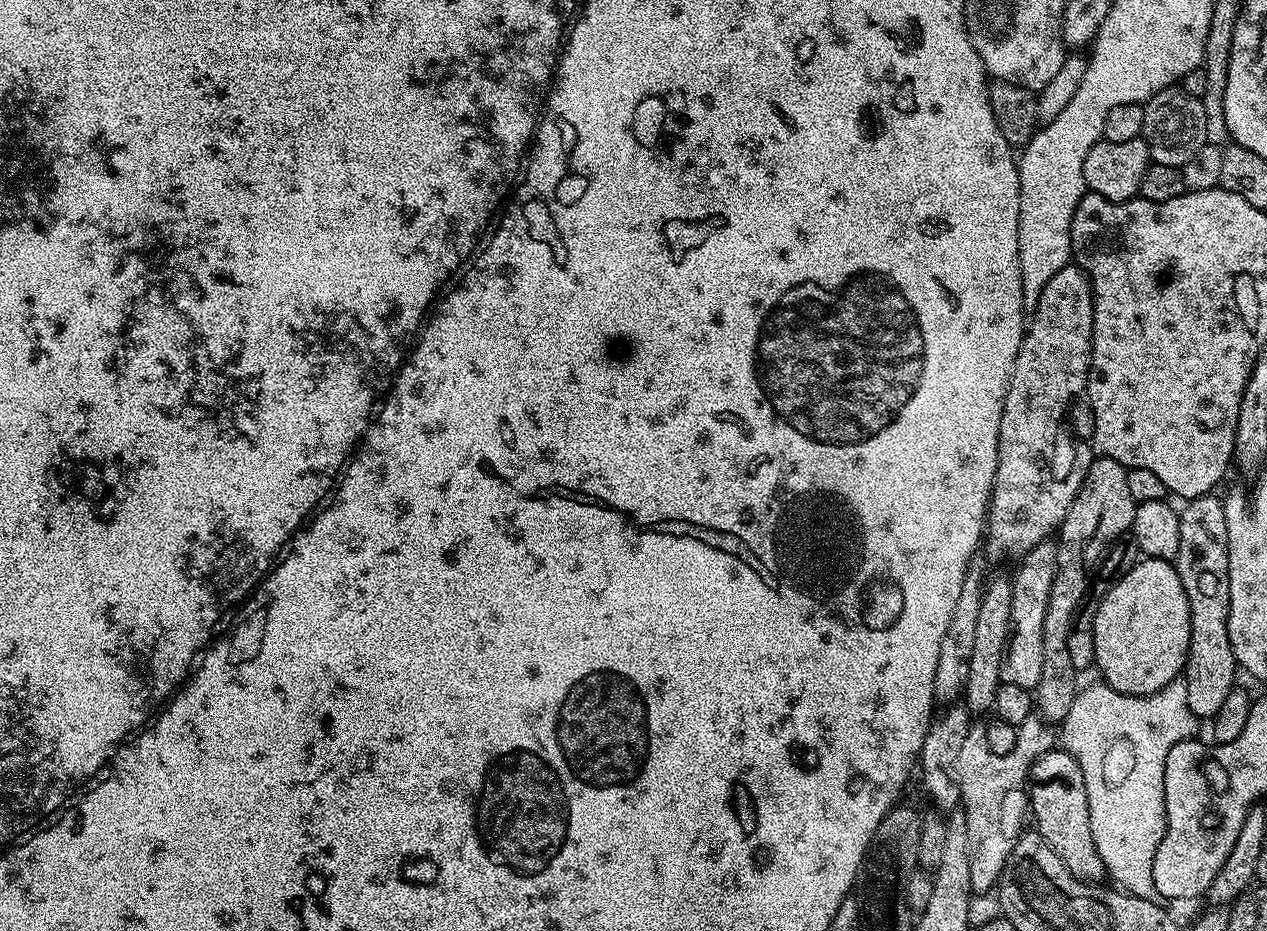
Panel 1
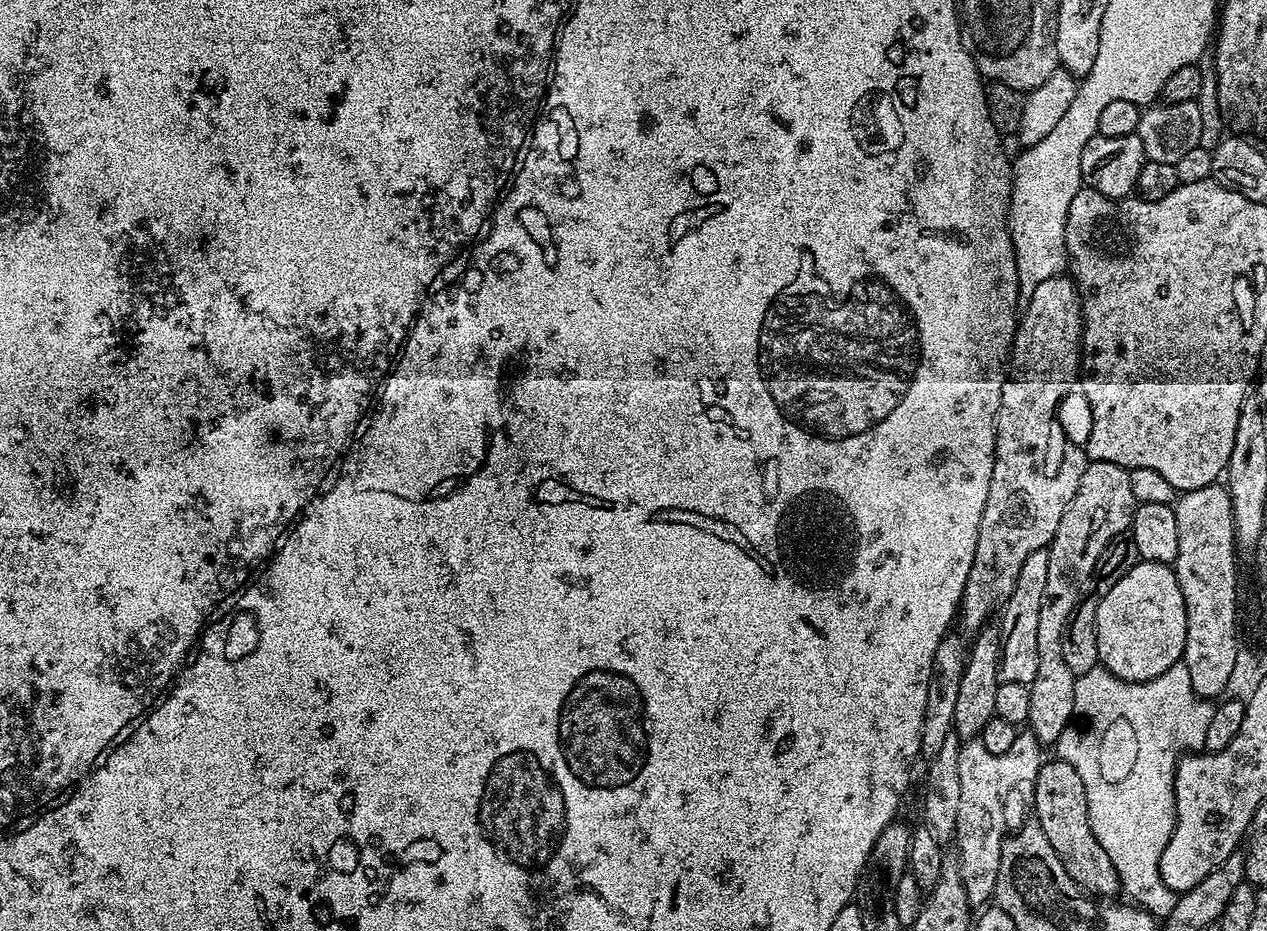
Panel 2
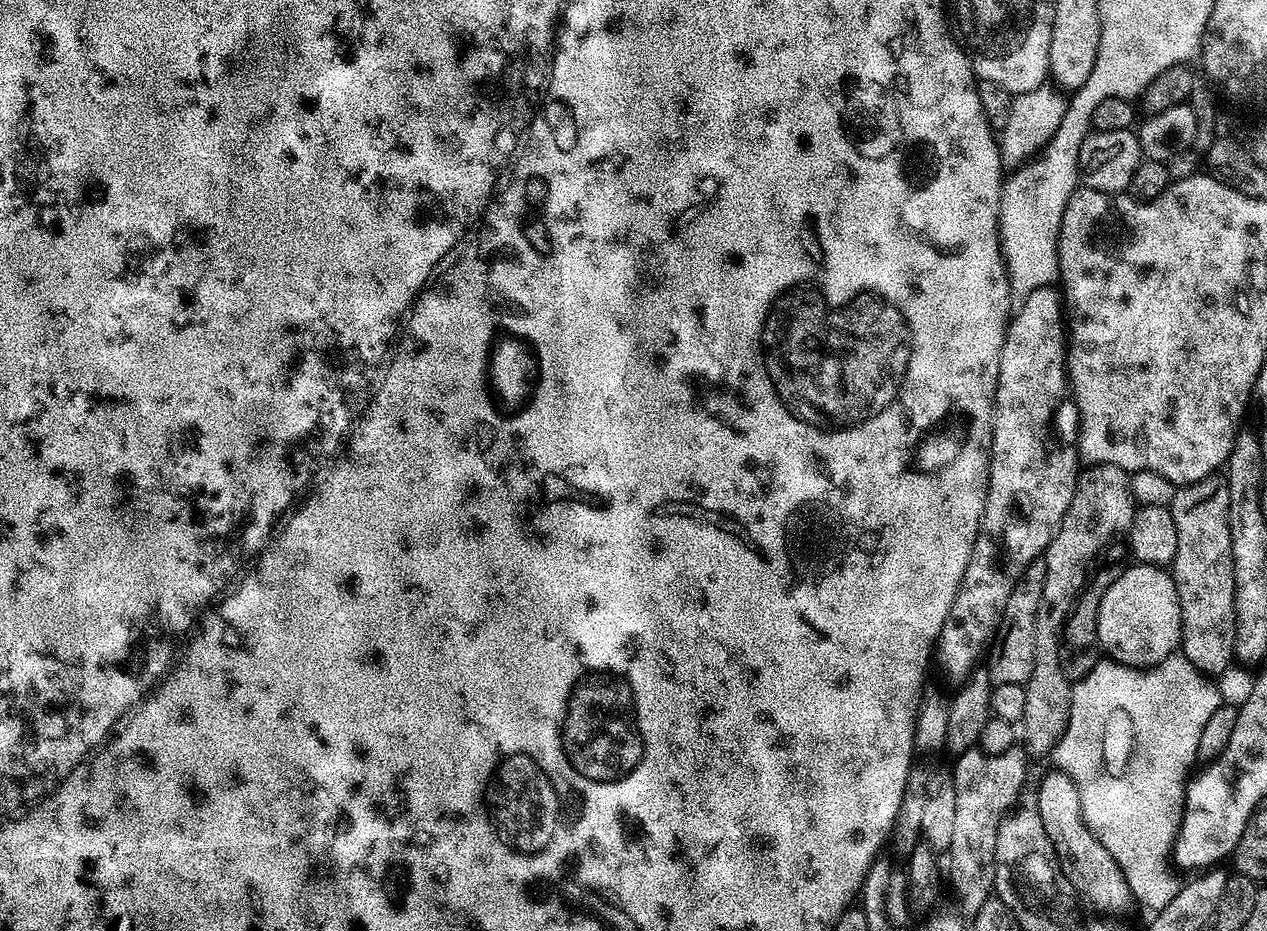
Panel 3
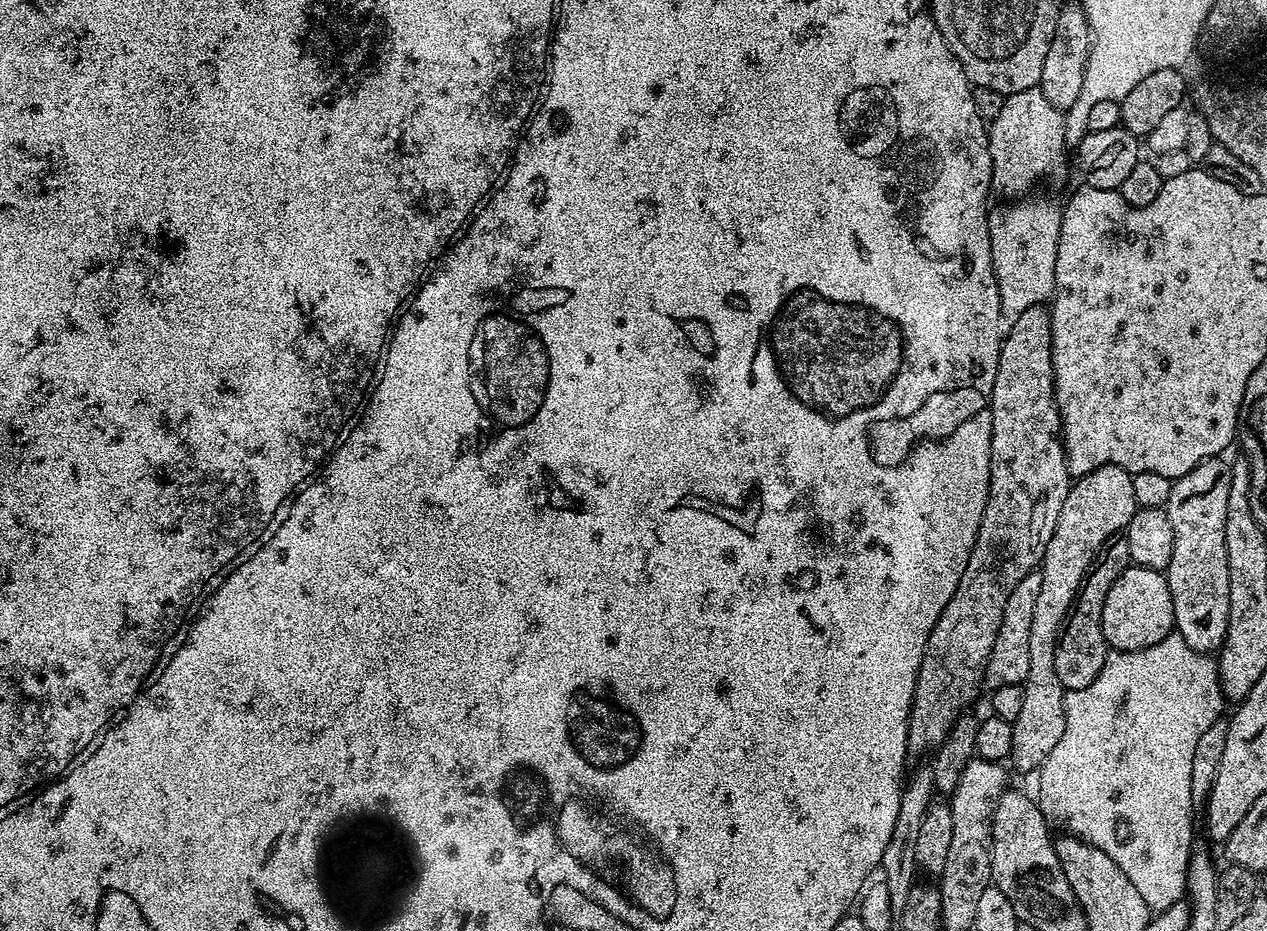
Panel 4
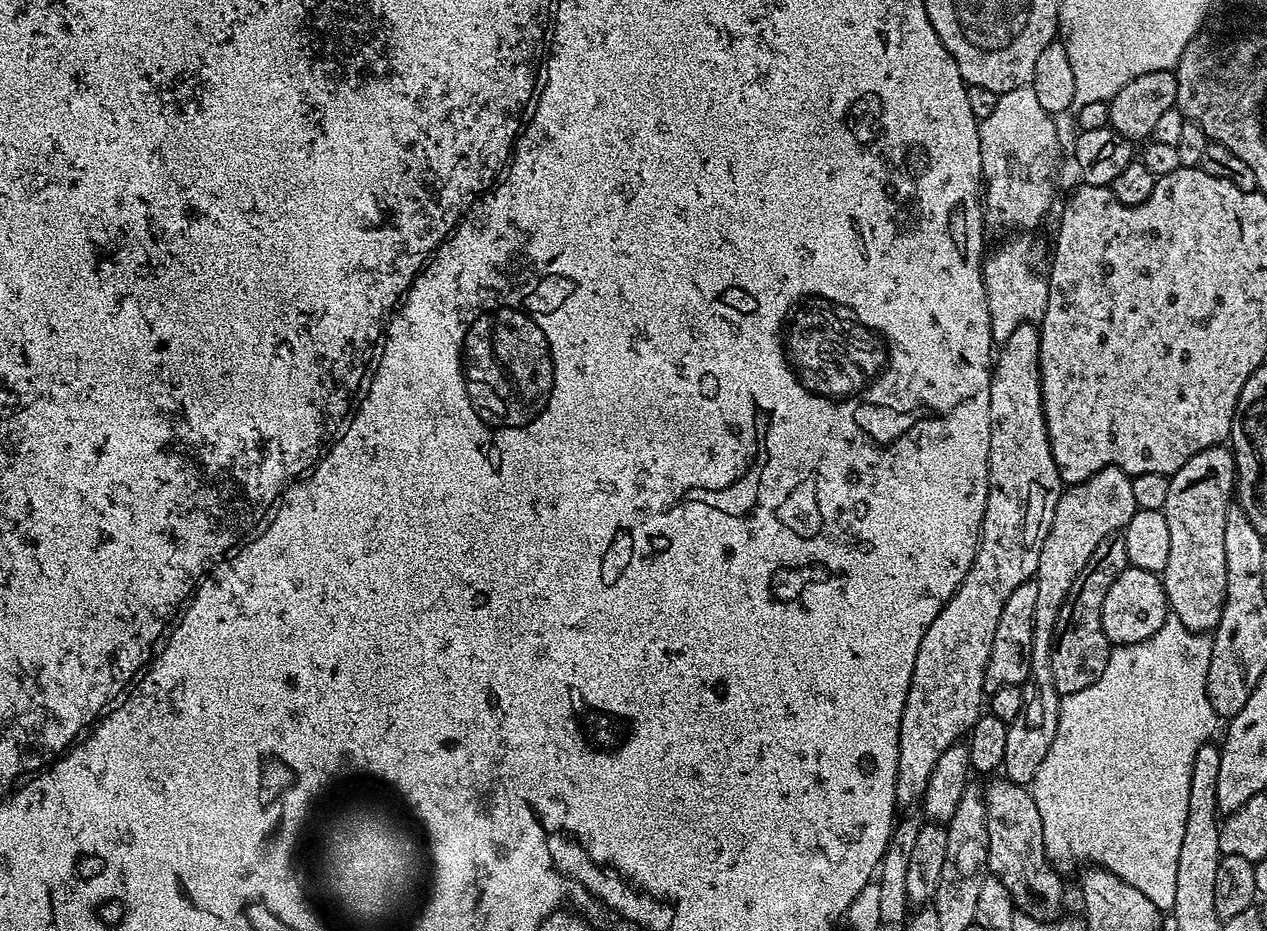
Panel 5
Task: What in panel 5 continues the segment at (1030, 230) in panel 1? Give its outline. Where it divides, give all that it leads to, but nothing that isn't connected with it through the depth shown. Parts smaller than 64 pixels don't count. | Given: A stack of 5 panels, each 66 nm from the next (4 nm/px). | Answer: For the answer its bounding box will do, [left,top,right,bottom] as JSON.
[984,240,1048,344]

